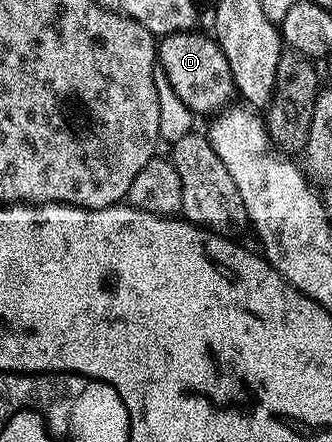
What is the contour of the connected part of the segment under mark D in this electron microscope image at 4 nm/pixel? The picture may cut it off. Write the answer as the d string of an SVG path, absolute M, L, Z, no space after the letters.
M199 31L174 32L162 37L157 44L157 64L165 78L169 78L169 86L173 86L177 98L181 98L181 102L185 102L191 112L200 117L210 117L232 103L231 96L236 95L236 90L229 62L225 62L221 46L214 35L207 33L206 36Z

